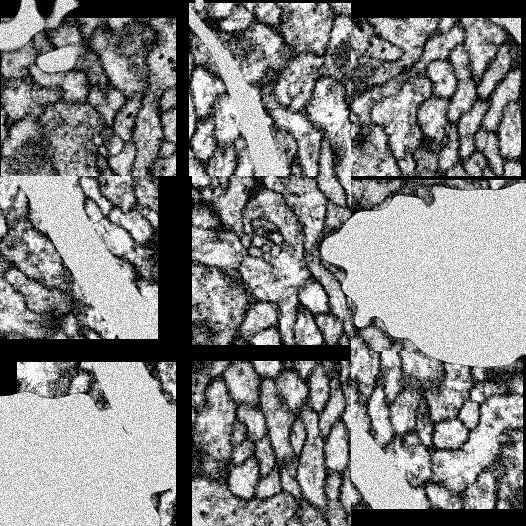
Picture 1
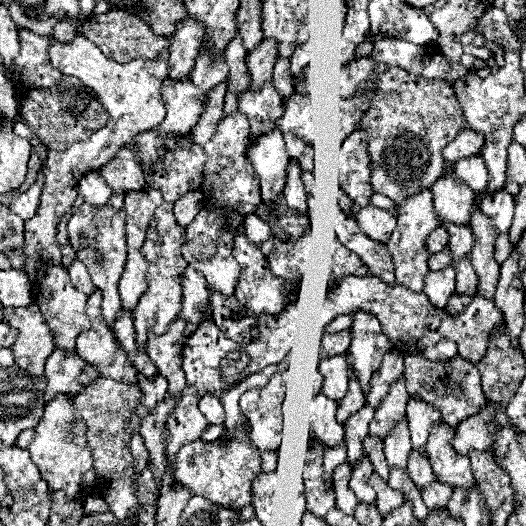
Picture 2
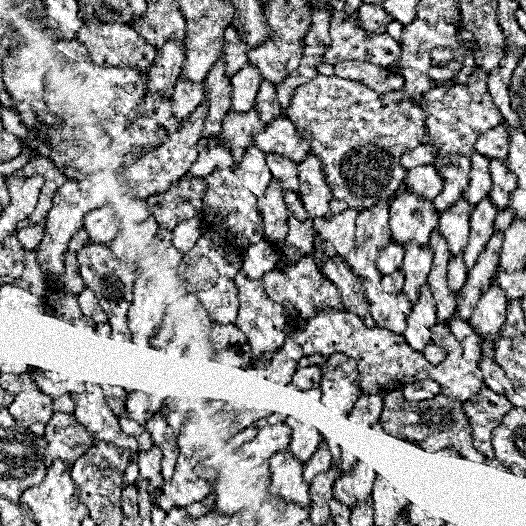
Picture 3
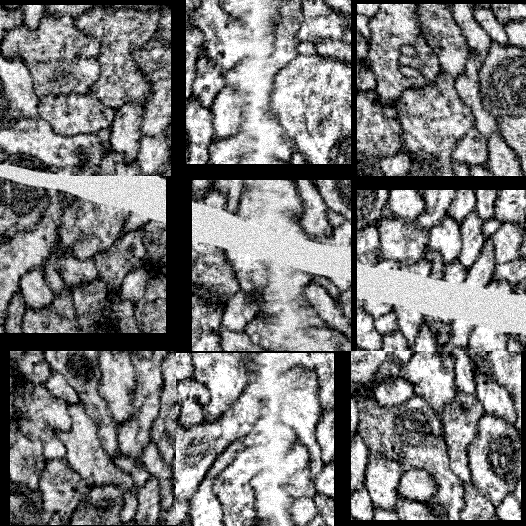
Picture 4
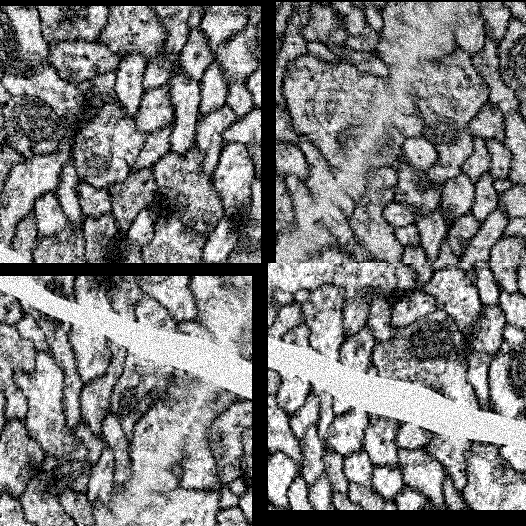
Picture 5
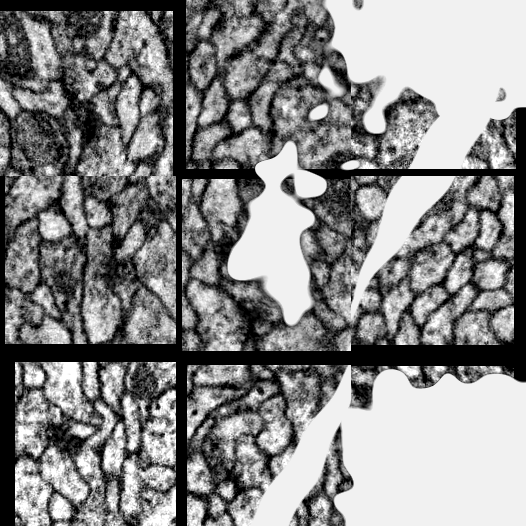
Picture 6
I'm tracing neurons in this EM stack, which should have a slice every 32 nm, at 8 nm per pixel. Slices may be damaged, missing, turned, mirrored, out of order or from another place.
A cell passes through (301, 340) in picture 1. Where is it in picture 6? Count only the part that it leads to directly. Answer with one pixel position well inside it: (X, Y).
(462, 236)

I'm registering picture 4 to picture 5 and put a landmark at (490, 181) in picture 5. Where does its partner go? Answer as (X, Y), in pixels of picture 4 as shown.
(476, 224)

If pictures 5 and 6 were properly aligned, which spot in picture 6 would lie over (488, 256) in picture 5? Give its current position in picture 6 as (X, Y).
(453, 327)

